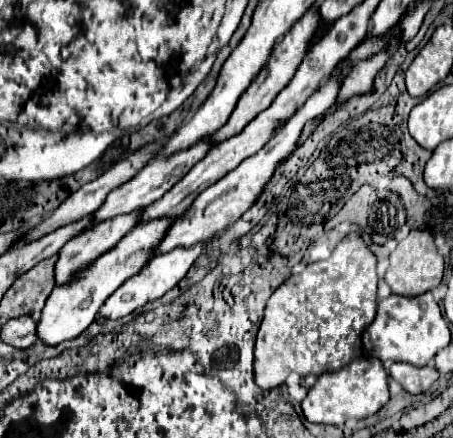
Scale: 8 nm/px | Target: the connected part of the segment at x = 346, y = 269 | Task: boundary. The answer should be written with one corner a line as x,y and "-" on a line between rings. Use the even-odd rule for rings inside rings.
349,233
331,253
329,259
311,263
299,275
291,275
279,285
267,301
265,315
255,341
253,379
261,389
275,389
285,383
289,373
299,375
323,375
337,371
357,359
363,353
361,333
375,319
377,311
377,259
365,245
359,233

